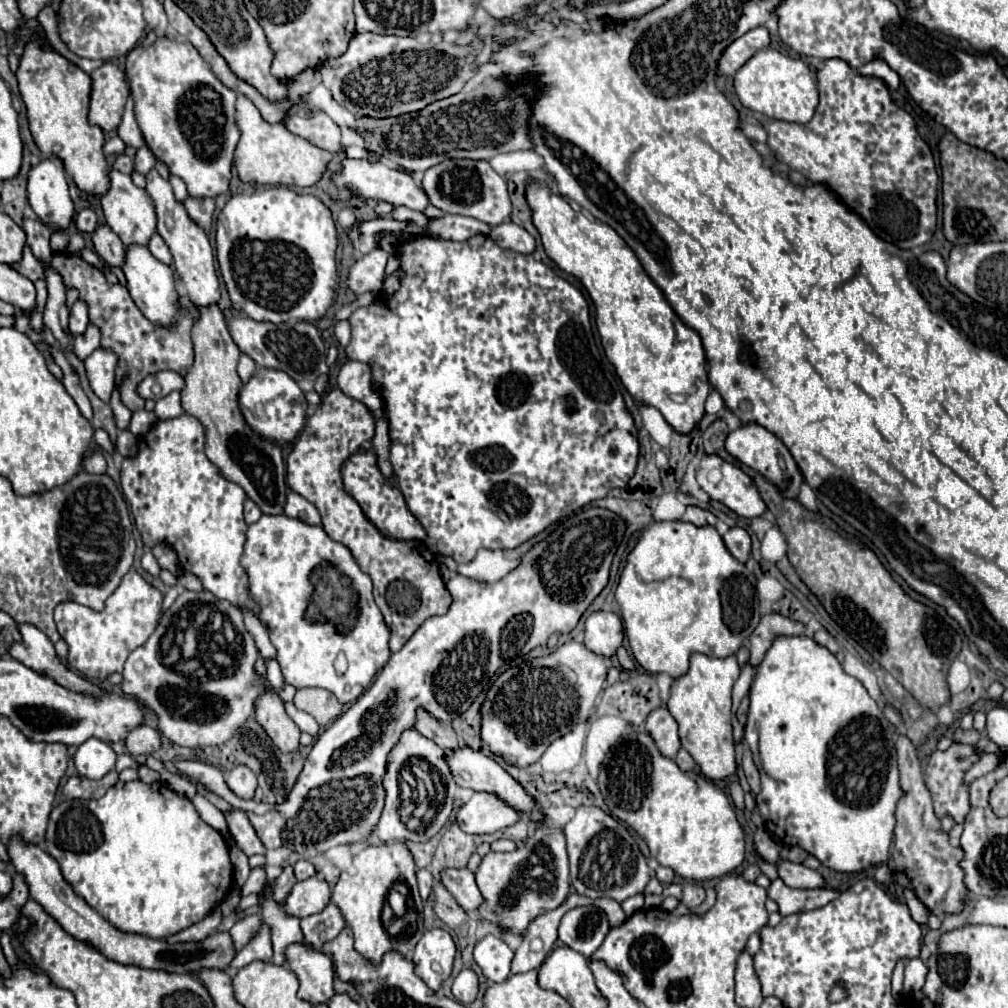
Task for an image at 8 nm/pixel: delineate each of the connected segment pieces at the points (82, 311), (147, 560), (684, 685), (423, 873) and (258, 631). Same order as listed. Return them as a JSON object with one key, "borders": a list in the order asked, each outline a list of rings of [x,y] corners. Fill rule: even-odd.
{"borders":[[[[76,300],[74,306],[72,306],[72,312],[70,312],[70,334],[72,336],[78,336],[86,330],[88,326],[88,306],[84,300]]],[[[144,552],[144,556],[142,556],[142,566],[144,566],[144,570],[146,572],[150,572],[152,576],[158,576],[160,574],[160,566],[158,566],[158,562],[156,562],[156,558],[152,556],[152,552]]],[[[694,652],[690,656],[690,668],[686,674],[674,678],[668,698],[668,710],[674,716],[674,720],[680,724],[680,742],[682,746],[692,754],[692,758],[698,762],[702,774],[710,780],[726,780],[730,774],[736,774],[736,756],[734,756],[734,738],[732,738],[732,686],[740,674],[740,666],[736,662],[736,656],[728,658],[712,658],[706,654]]],[[[426,868],[418,870],[416,876],[418,876],[418,886],[420,886],[420,896],[422,896],[422,900],[426,900],[430,896],[430,892],[432,892],[434,878],[432,878],[432,874]]],[[[242,608],[242,616],[244,616],[246,630],[254,636],[256,646],[258,646],[258,650],[260,650],[262,658],[274,658],[276,650],[274,650],[274,646],[272,646],[272,642],[270,642],[270,638],[268,638],[266,628],[264,628],[264,626],[262,626],[262,622],[258,620],[258,616],[256,616],[256,614],[252,614],[250,610],[244,610],[244,608]]]]}

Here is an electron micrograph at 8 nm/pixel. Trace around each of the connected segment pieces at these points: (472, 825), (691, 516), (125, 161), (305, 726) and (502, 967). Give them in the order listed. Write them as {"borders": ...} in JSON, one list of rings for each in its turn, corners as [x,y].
{"borders":[[[[488,792],[474,794],[456,812],[456,824],[466,834],[492,834],[512,826],[520,814],[506,802]]],[[[686,506],[686,512],[684,512],[682,520],[684,522],[692,522],[696,526],[706,526],[706,524],[714,526],[718,522],[718,518],[710,510],[704,510],[700,506]]],[[[120,154],[116,158],[116,162],[114,162],[114,168],[120,170],[120,172],[124,172],[124,174],[132,174],[134,172],[134,160],[128,158],[126,154]]],[[[284,702],[284,708],[286,708],[286,714],[294,720],[294,724],[296,724],[302,732],[308,732],[310,736],[316,736],[316,734],[320,732],[320,726],[316,724],[316,720],[314,720],[310,714],[298,710],[292,702]]],[[[486,934],[474,946],[474,960],[482,968],[484,976],[492,982],[504,982],[510,976],[510,962],[514,952],[510,946],[494,934]]]]}

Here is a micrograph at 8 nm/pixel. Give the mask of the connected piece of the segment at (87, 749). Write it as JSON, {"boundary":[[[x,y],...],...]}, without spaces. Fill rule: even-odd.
{"boundary":[[[90,738],[78,746],[78,752],[74,754],[74,764],[80,776],[86,776],[90,780],[100,780],[114,768],[116,752],[106,742]]]}

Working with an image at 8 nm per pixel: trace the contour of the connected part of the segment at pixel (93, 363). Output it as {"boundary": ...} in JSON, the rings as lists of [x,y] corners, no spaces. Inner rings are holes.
{"boundary":[[[98,348],[84,360],[84,364],[86,364],[86,374],[94,394],[100,400],[110,402],[114,382],[116,382],[116,376],[114,376],[116,364],[118,364],[116,354],[108,348]]]}

